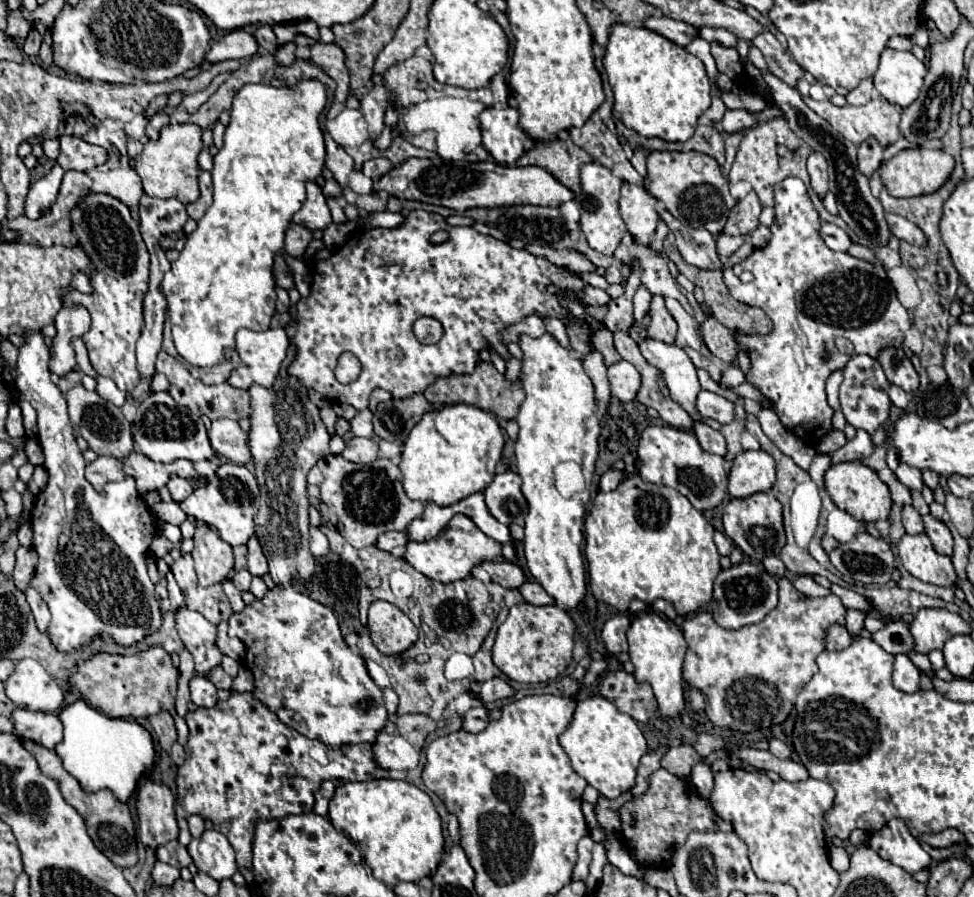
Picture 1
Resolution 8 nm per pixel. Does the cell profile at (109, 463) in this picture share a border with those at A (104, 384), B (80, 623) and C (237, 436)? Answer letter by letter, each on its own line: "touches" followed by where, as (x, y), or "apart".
A: apart
B: touches (103, 485)
C: apart

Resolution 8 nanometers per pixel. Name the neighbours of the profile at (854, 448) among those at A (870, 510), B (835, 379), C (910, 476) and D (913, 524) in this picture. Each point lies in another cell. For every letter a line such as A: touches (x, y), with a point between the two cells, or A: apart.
A: touches (847, 461)
B: apart
C: apart
D: apart

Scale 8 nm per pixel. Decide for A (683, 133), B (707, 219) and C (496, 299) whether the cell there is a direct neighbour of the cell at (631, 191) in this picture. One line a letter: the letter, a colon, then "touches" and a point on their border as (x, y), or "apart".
A: apart
B: touches (651, 193)
C: apart

